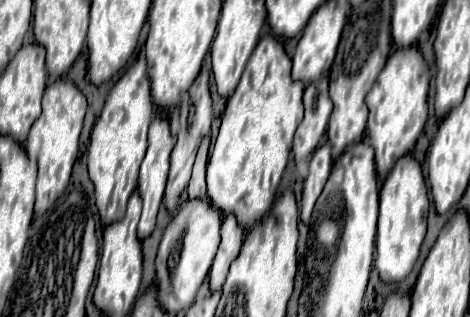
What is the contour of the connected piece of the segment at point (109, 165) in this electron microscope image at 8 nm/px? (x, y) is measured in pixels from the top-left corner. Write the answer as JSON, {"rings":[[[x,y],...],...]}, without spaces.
{"rings":[[[139,56],[137,62],[119,78],[111,88],[99,122],[93,128],[91,144],[87,150],[89,178],[95,186],[95,200],[103,226],[119,222],[125,216],[127,200],[137,188],[139,166],[147,152],[147,130],[155,116],[155,104],[149,92],[149,78],[145,72],[145,58]]]}

